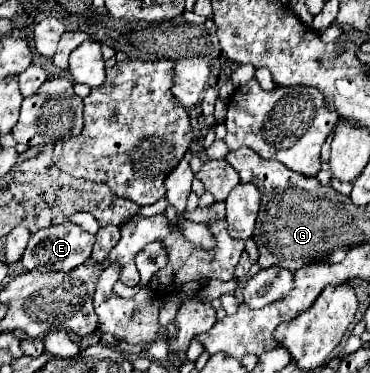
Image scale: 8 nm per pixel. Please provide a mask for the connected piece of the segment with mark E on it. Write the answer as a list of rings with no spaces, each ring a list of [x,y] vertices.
[[[66,223],[66,225],[56,225],[56,227],[46,227],[40,229],[38,233],[34,233],[28,241],[28,247],[22,255],[22,265],[30,271],[70,271],[78,265],[82,265],[90,253],[92,253],[92,245],[94,245],[94,235],[82,231],[78,225],[74,223]]]

